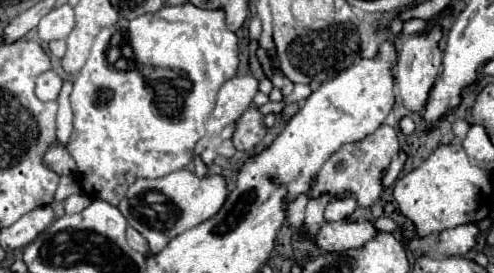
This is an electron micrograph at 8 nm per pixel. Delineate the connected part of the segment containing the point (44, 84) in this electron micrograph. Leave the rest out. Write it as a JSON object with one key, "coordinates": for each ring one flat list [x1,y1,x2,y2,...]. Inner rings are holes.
{"coordinates":[[47,70,47,72,43,72,37,78,37,82,35,82,35,94,41,100,57,100,57,96,61,92,61,84,63,84,61,76,57,72,53,72,53,70]]}

